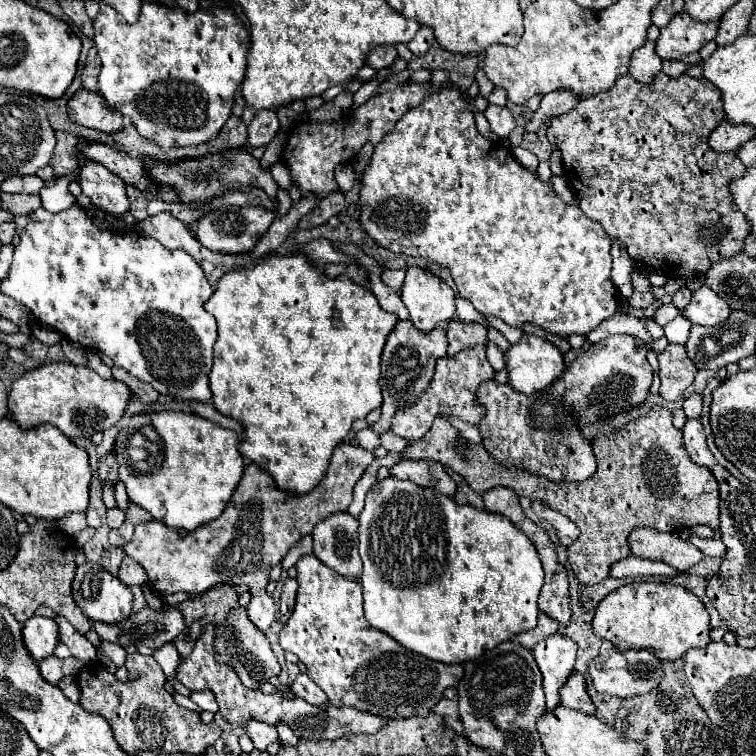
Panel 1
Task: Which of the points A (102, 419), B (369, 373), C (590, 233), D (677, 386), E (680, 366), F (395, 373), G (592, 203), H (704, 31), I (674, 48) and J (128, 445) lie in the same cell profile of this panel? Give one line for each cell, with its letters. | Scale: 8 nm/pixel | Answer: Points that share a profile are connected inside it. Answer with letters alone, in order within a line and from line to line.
A
B
C
D E
F
G
H I
J

